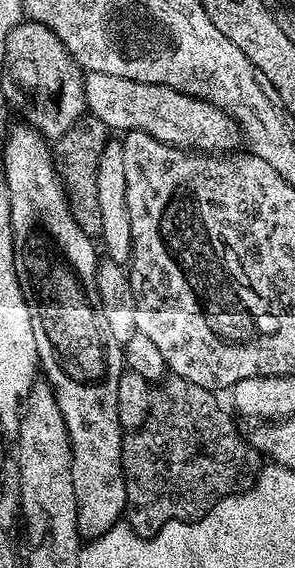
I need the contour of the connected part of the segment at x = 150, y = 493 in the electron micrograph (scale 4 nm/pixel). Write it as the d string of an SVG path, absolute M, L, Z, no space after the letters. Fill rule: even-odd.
M170 374L157 385L154 392L154 401L150 407L150 417L146 419L146 425L143 428L131 431L122 442L122 473L126 475L126 511L128 523L131 528L140 536L155 536L162 527L173 520L191 521L197 517L205 516L224 498L234 496L238 492L247 492L256 482L258 473L264 467L263 457L254 447L250 445L249 439L245 435L238 433L238 428L234 425L234 420L228 413L222 409L222 404L217 400L215 393L204 386L196 386L196 382L188 382L184 378Z

